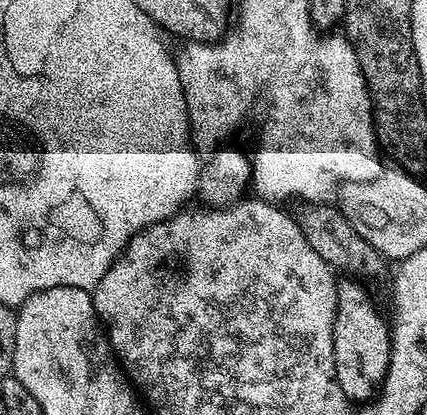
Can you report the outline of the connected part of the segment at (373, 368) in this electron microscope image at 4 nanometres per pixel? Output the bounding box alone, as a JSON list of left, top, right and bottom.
[333,278,391,397]

